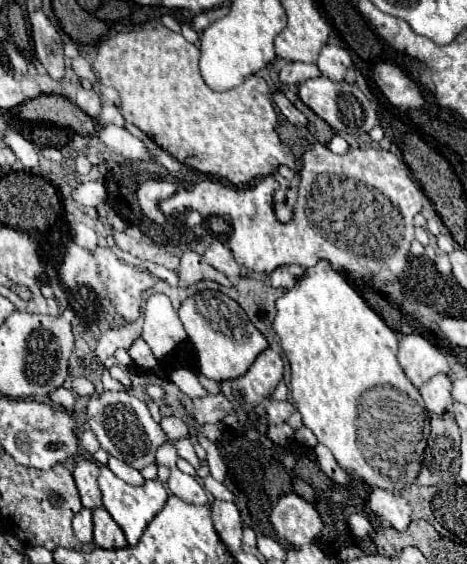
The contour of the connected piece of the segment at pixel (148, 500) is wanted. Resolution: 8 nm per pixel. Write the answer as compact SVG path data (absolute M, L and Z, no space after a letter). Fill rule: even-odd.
M101 466L99 474L99 488L103 494L103 506L111 514L111 518L117 522L117 526L123 530L129 546L135 546L139 538L143 536L147 524L157 516L157 512L165 506L167 502L167 492L159 480L147 480L141 486L131 486L117 478L107 466Z

